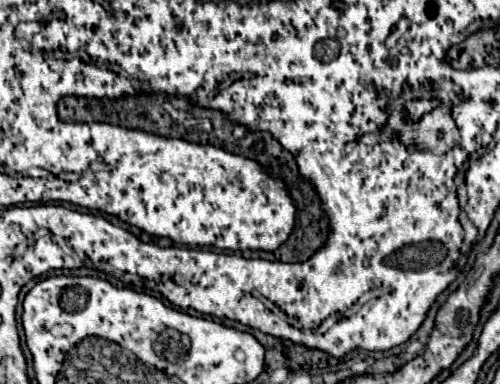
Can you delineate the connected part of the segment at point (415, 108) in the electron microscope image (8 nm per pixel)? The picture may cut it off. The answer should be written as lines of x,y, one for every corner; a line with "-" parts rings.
435,97
424,100
408,100
406,102
406,108
408,108
410,118
420,118
420,116
429,113
439,102
440,99

